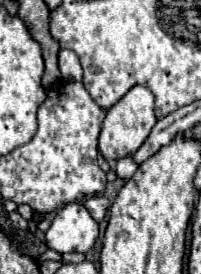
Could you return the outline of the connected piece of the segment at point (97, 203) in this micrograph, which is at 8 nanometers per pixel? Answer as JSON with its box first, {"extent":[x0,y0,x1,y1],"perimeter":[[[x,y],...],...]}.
{"extent":[84,196,110,222],"perimeter":[[[92,196],[92,198],[88,198],[88,200],[84,202],[84,206],[88,208],[88,212],[92,214],[92,218],[94,218],[96,222],[102,222],[102,218],[106,216],[106,210],[108,210],[108,206],[110,206],[110,200],[108,200],[106,196]]]}

